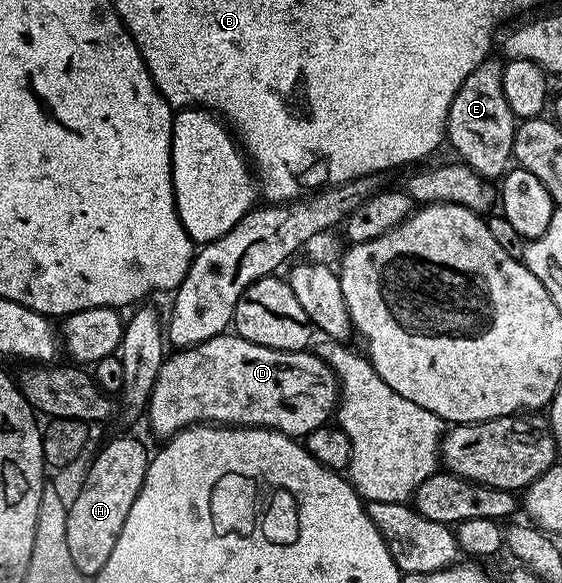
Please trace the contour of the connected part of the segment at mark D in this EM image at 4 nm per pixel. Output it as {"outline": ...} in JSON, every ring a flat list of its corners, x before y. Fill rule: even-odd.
{"outline":[[225,333,210,337,210,341,202,341,193,347,182,347,173,350,165,358,162,369,158,373,158,381,154,381,152,396,146,408,146,420,152,426,152,431,156,435,171,437,183,431,185,427,195,427,197,425,241,425,243,427,268,427,272,431,281,431,283,435,293,437,307,437,311,431,325,426,333,418,338,406,338,384,336,374,332,371,331,365,320,359,311,350,303,351,283,351,282,349,270,349,266,345,258,345,254,341,246,341,241,335,235,333]]}

